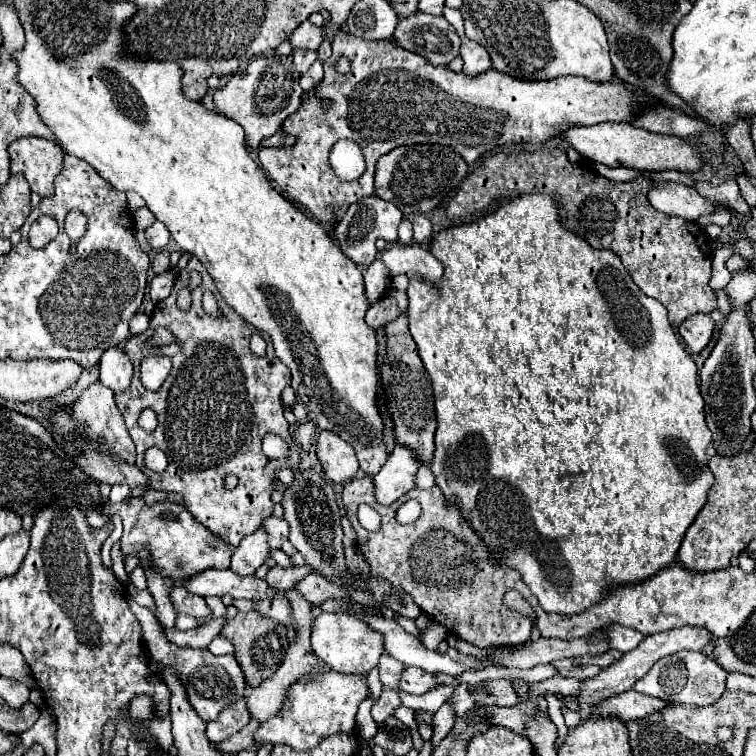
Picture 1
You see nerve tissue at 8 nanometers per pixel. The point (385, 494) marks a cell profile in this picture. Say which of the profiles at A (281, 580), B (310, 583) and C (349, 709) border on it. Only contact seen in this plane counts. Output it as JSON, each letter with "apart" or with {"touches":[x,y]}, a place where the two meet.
{"A":"apart","B":"apart","C":"apart"}

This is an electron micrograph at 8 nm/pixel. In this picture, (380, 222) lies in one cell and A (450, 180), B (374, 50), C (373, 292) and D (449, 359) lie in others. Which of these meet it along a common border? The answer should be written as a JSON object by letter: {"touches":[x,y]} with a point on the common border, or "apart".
{"A":{"touches":[389,201]},"B":{"touches":[351,204]},"C":{"touches":[371,262]},"D":"apart"}

